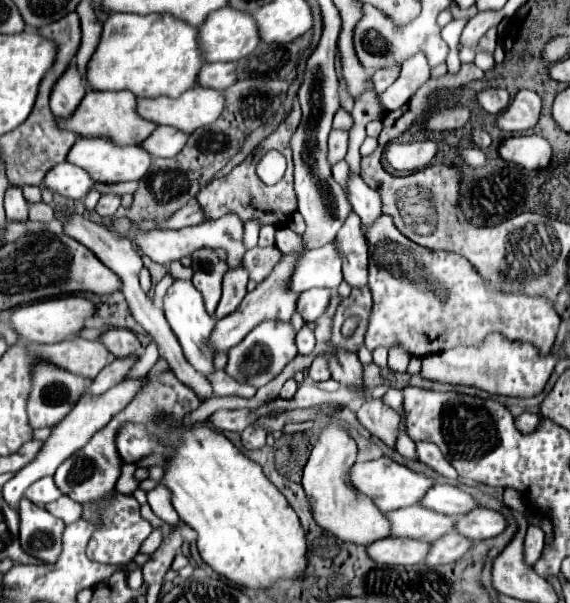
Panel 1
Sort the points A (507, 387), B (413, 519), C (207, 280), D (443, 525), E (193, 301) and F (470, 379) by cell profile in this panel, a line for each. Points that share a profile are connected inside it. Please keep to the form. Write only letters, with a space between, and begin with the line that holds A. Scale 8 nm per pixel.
A F
B D
C
E

